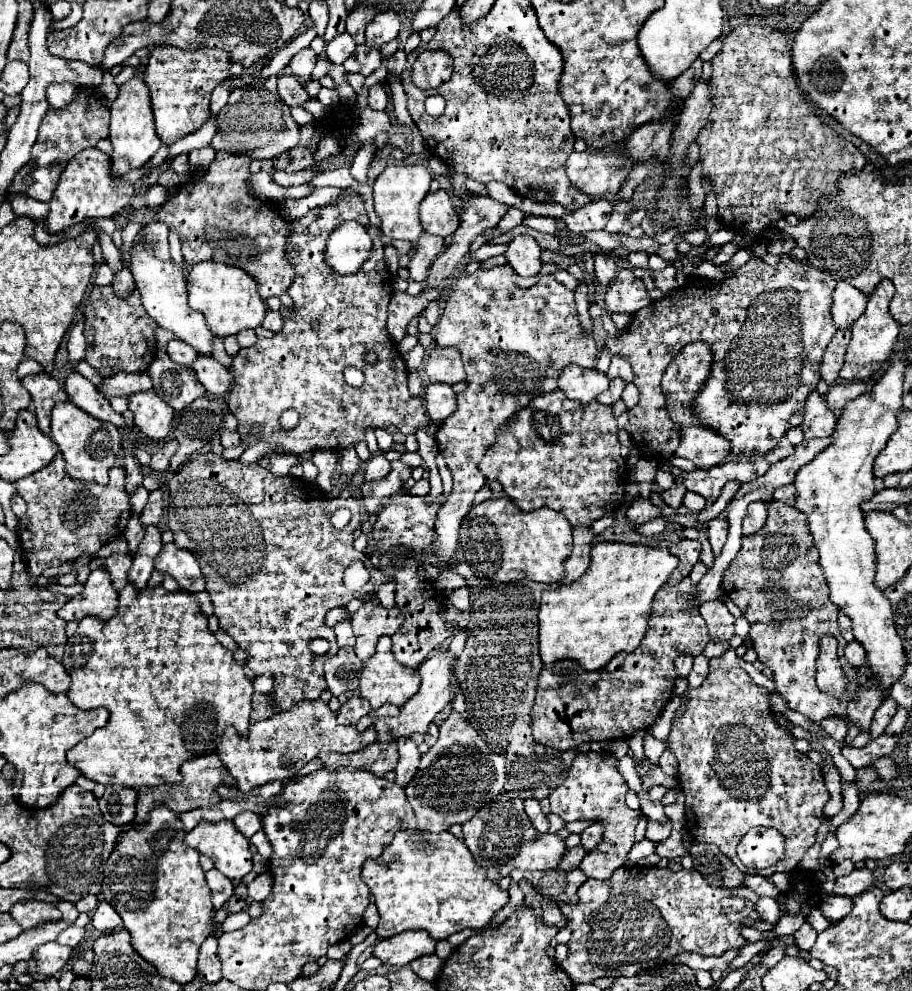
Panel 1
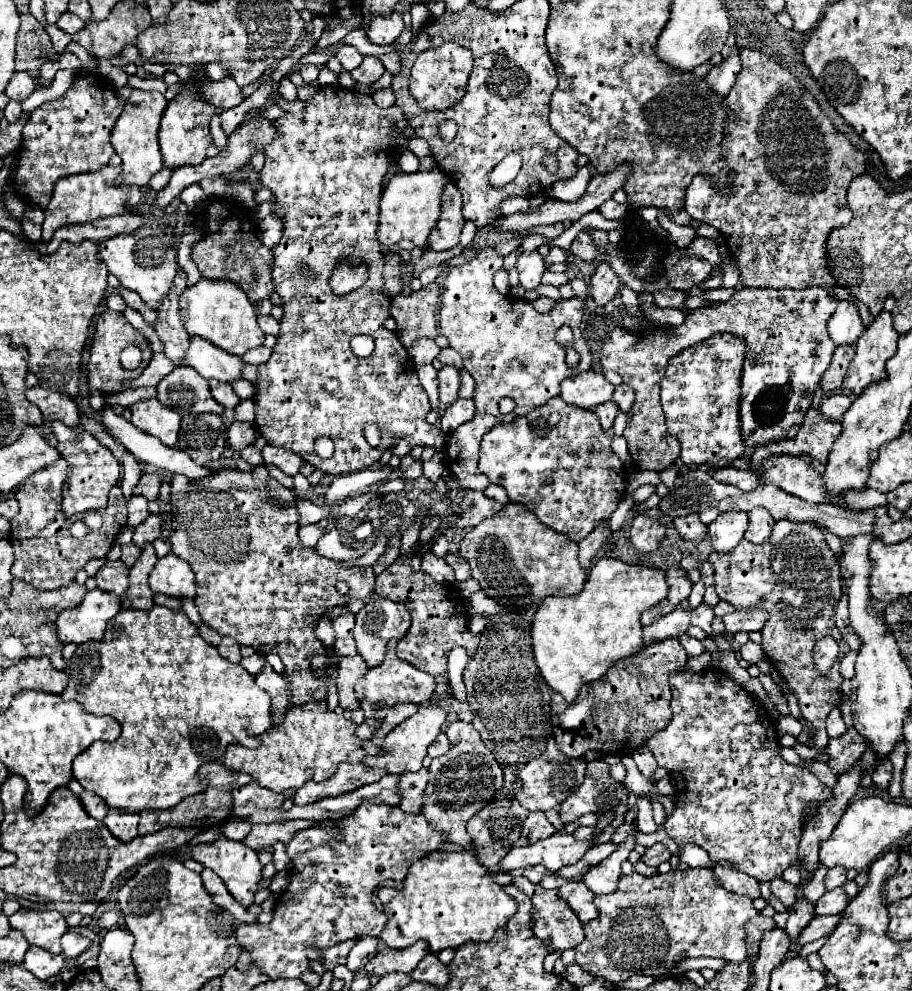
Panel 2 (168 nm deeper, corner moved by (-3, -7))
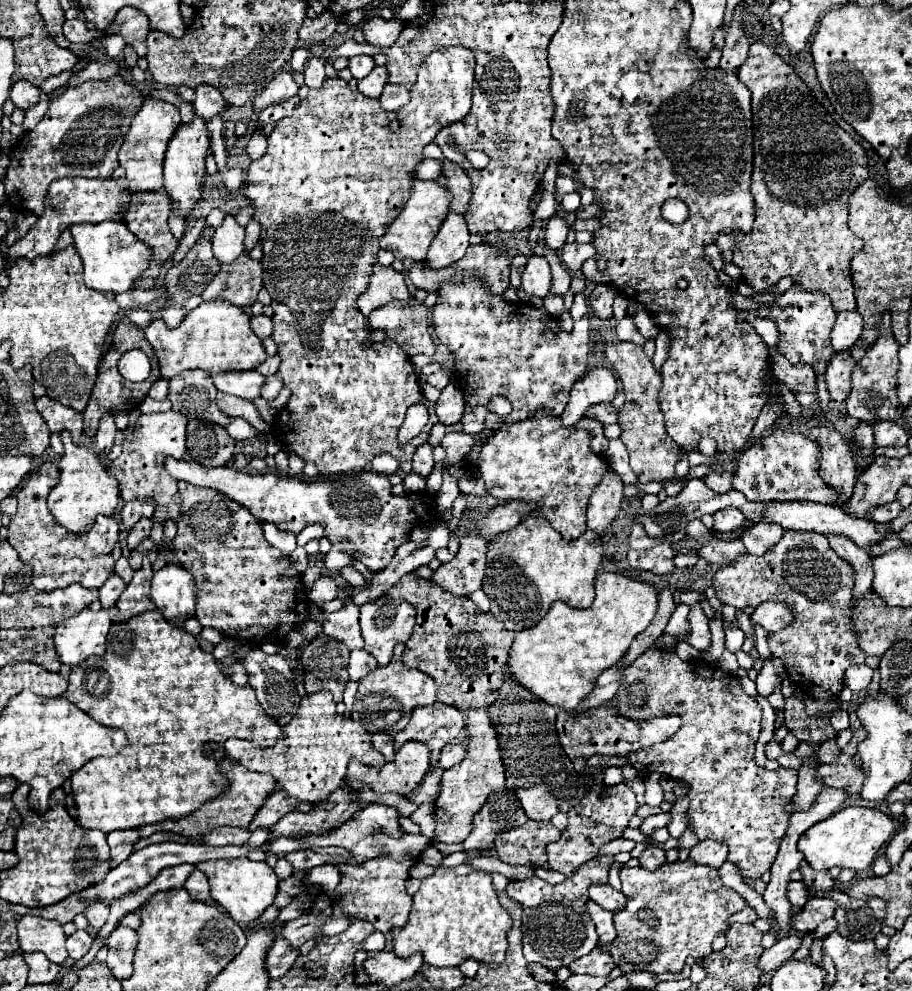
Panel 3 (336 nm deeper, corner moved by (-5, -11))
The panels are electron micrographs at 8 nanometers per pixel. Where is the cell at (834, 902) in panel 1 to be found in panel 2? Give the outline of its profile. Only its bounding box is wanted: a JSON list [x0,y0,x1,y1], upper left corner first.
[797,915,839,947]

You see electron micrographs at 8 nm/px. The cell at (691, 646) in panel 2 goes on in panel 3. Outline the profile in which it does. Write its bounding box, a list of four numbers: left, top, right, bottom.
[665,603,689,641]

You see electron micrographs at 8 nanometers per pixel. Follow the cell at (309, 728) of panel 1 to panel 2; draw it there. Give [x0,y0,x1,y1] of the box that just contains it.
[223,701,381,793]

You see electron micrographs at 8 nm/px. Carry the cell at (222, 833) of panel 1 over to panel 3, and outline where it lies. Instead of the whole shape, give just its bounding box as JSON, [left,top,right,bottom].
[197,859,279,925]

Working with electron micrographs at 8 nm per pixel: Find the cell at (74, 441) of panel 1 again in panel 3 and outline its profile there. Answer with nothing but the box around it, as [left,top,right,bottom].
[49,431,119,533]

